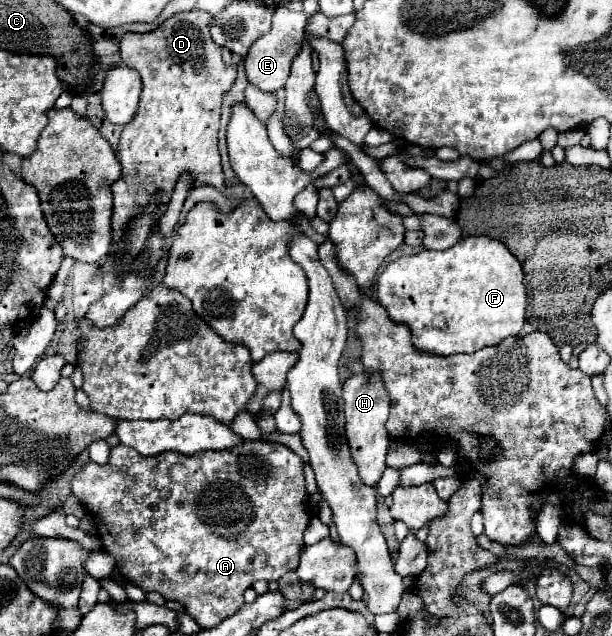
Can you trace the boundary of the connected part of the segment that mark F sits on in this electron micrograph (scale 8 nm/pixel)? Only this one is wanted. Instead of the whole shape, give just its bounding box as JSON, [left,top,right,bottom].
[378,237,526,355]

